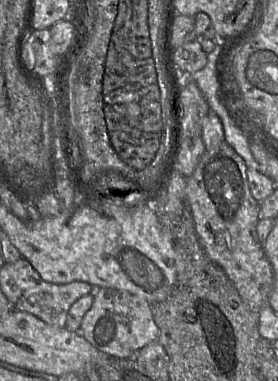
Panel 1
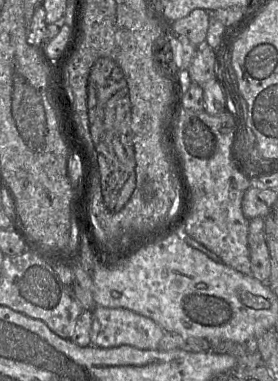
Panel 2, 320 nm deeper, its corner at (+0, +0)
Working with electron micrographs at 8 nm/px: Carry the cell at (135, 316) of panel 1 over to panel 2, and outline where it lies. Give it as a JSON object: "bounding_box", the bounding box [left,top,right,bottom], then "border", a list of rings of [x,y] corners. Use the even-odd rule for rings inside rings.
{"bounding_box":[90,306,165,350],"border":[[[96,306],[92,310],[90,343],[99,348],[132,346],[142,350],[157,350],[165,331],[153,320],[124,308]]]}

